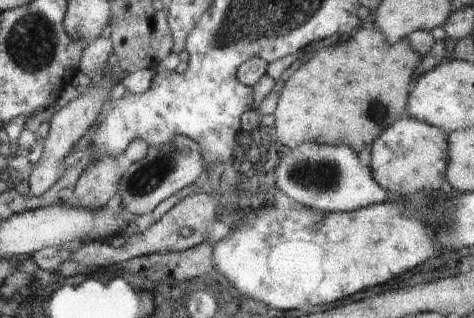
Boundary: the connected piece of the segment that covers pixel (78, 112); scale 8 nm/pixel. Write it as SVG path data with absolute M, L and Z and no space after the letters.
M92 83L87 89L79 88L78 92L80 94L77 98L65 104L65 107L59 108L59 111L51 118L49 133L44 139L43 152L27 179L31 196L43 195L61 177L61 171L67 169L67 167L63 167L67 153L89 131L89 127L97 121L99 113L102 113L101 109L103 109L103 99L107 95L107 87L101 87L101 85L97 87Z

